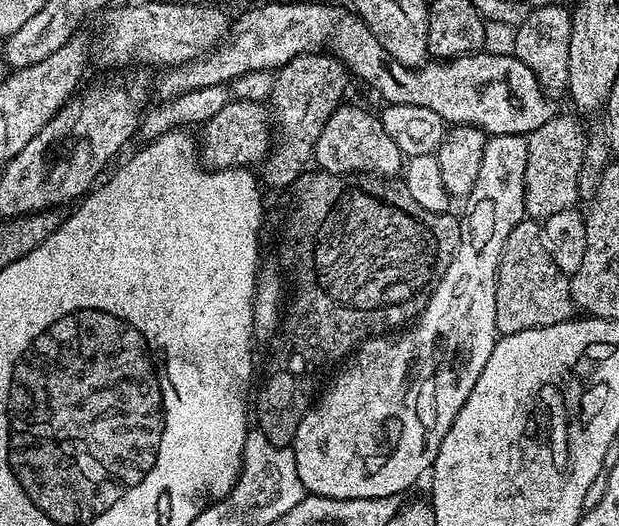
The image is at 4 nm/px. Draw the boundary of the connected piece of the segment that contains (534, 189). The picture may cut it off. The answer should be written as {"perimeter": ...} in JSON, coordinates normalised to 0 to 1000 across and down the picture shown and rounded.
{"perimeter":[[[900,215],[898,222],[882,228],[876,243],[851,257],[847,405],[855,416],[897,411],[900,403],[926,397],[939,382],[934,335],[940,327],[947,240],[929,224],[929,215],[924,217]]]}

